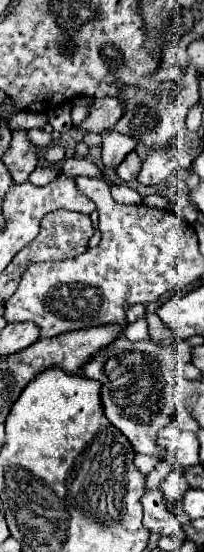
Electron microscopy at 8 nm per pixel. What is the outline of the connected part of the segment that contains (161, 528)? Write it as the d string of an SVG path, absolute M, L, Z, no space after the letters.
M146 488L146 494L142 496L144 506L144 526L150 532L156 532L160 536L172 536L180 524L178 520L168 512L164 504L164 494L158 488Z

